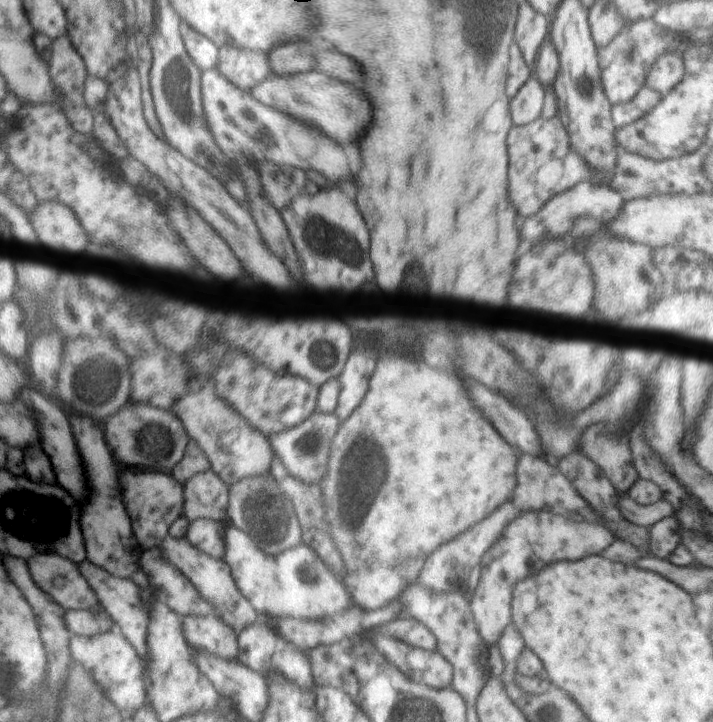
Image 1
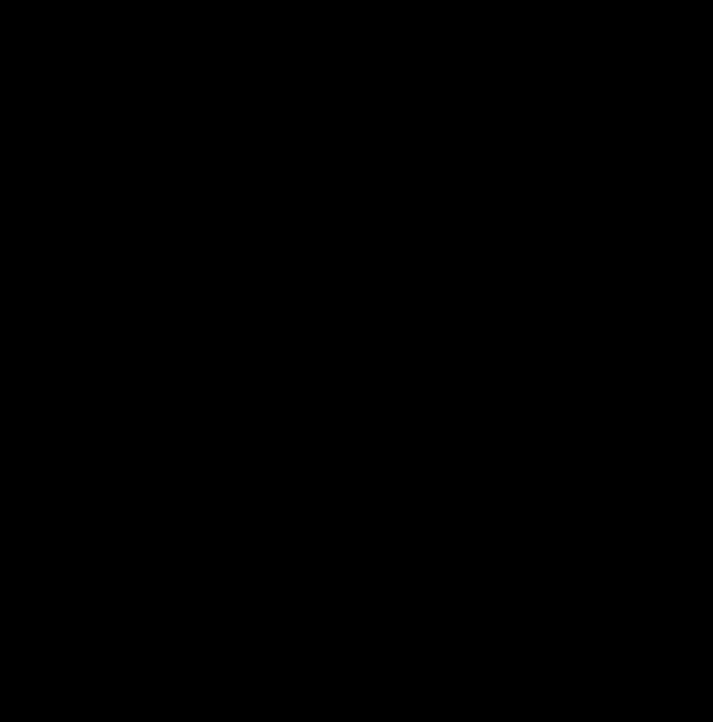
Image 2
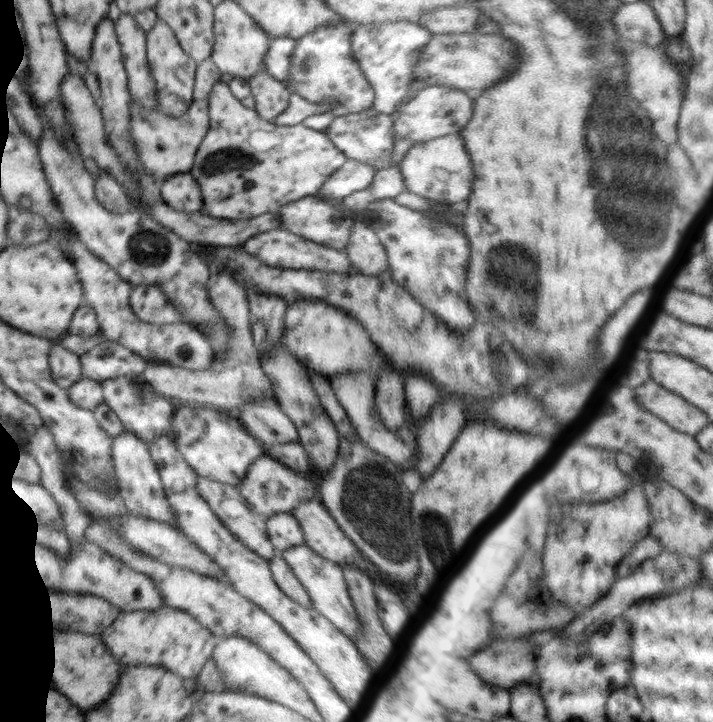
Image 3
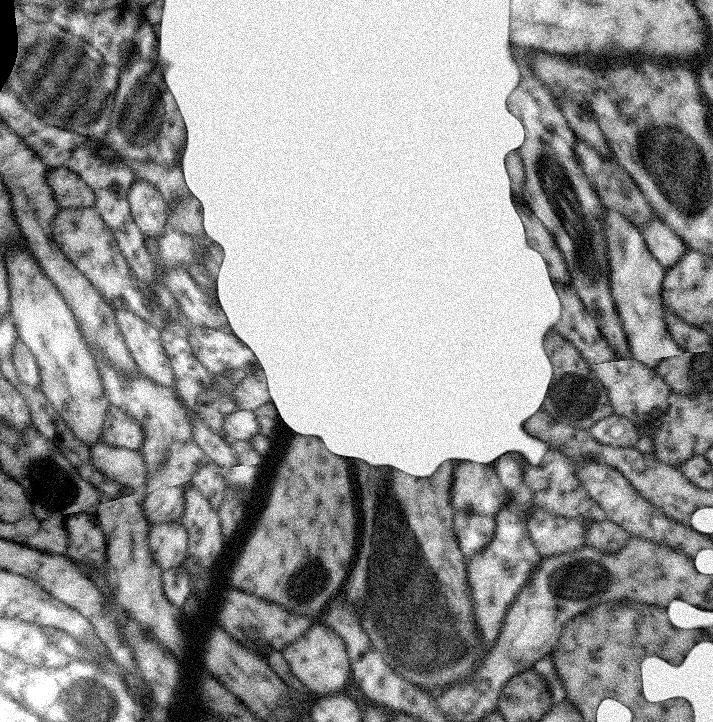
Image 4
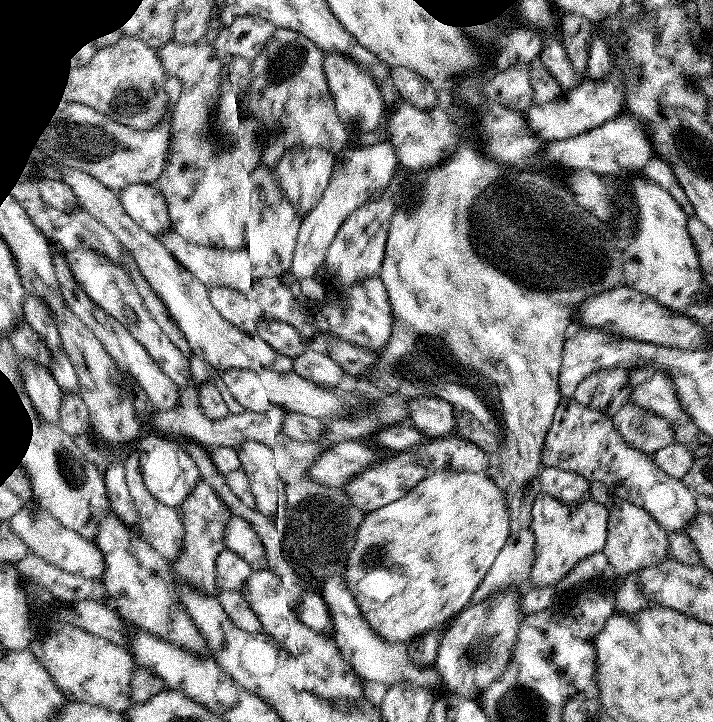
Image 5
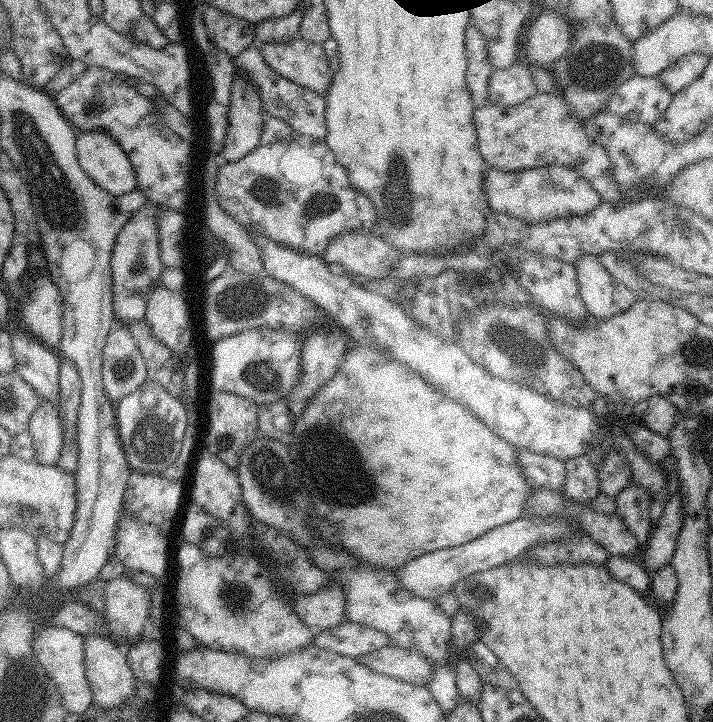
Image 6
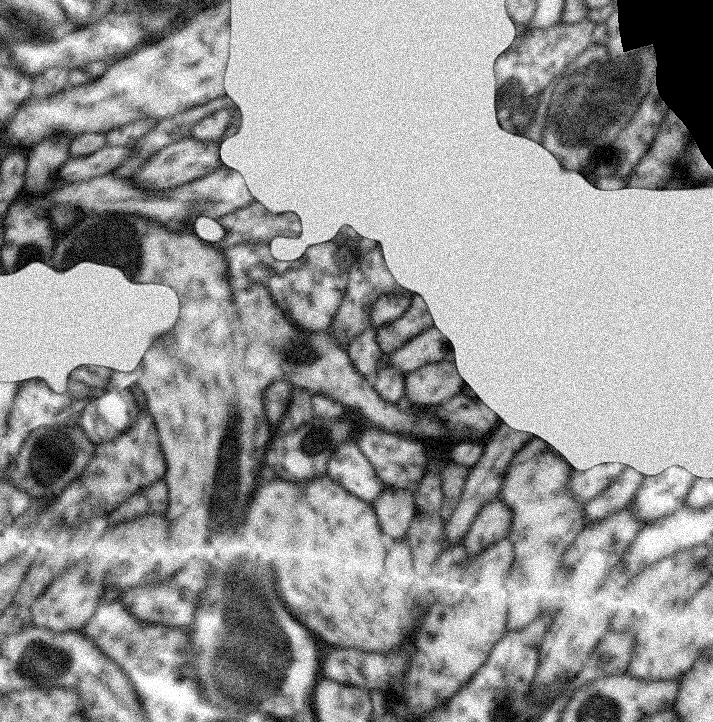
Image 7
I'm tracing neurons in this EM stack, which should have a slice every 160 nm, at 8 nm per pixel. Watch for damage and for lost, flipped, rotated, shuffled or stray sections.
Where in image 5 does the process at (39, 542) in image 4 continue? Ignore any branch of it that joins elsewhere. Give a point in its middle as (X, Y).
(62, 479)

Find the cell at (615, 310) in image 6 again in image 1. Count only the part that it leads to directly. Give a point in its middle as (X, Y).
(625, 275)

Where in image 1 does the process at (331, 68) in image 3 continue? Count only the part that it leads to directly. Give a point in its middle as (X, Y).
(242, 69)

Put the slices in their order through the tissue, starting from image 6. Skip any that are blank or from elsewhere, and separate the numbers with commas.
6, 1, 3, 5, 7, 4

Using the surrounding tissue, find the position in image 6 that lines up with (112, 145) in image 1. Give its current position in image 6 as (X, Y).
(165, 103)

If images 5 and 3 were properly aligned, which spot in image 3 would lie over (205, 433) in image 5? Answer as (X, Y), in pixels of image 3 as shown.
(253, 398)

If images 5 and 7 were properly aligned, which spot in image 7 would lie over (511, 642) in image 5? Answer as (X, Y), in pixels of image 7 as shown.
(224, 664)

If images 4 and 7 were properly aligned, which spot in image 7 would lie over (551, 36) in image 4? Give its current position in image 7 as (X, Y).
(16, 153)

